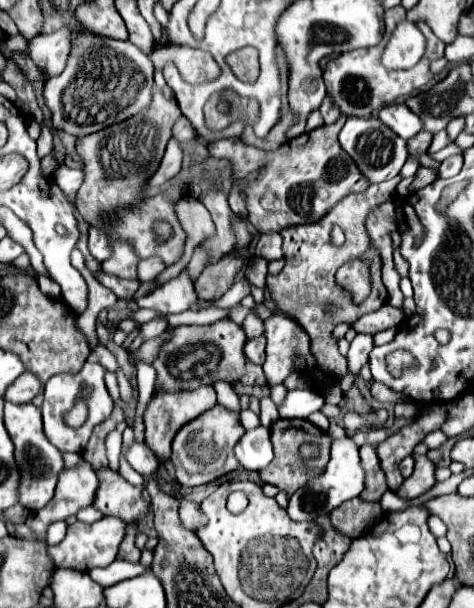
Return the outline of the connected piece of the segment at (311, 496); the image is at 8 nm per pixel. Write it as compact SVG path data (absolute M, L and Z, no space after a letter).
M351 437L335 439L331 447L331 461L317 479L311 479L303 489L295 491L295 495L289 497L289 517L293 521L313 521L319 515L327 515L331 509L339 507L343 501L349 501L353 497L359 497L363 491L365 473L359 457L359 447L351 441Z

